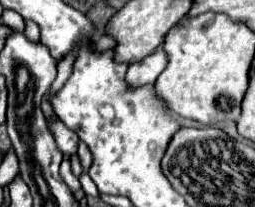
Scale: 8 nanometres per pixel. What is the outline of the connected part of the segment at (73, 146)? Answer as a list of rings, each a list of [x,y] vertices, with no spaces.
[[[49,121],[49,127],[51,127],[51,133],[55,135],[55,141],[57,141],[57,145],[61,147],[63,153],[67,153],[67,155],[77,153],[79,137],[69,127],[65,127],[65,123],[61,123],[61,121]]]

